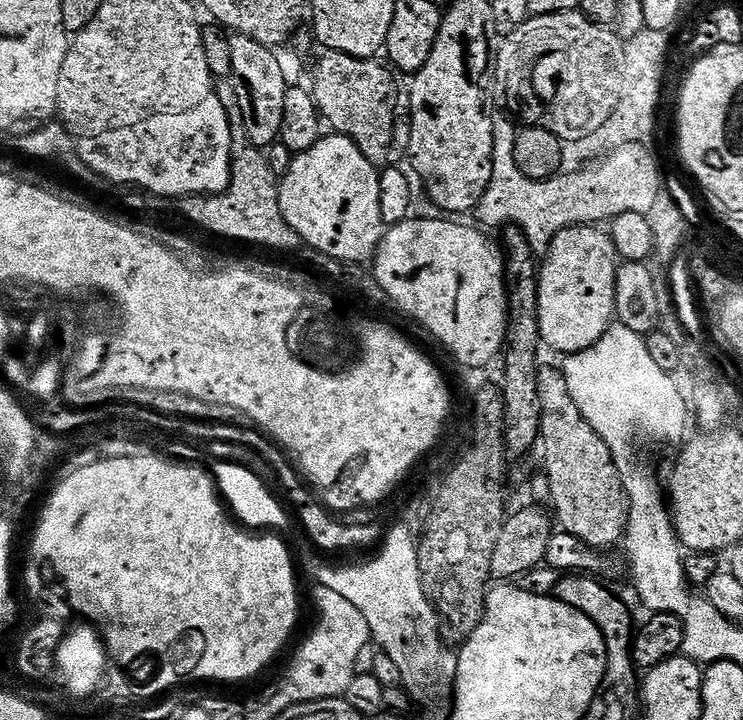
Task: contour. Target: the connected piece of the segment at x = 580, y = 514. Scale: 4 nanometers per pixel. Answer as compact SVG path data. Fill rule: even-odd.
M541 367L538 376L538 395L541 408L540 440L542 447L544 446L546 462L544 473L549 480L551 492L549 501L559 529L576 536L592 549L604 552L606 548L614 545L617 547L627 531L627 496L621 482L620 471L613 460L613 455L610 454L610 448L583 417L578 404L570 396L569 386L559 367Z

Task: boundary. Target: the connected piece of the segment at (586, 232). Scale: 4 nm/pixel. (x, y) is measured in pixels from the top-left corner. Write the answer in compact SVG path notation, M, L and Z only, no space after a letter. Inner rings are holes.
M577 226L558 233L538 268L540 339L556 352L581 352L606 330L616 317L615 278L618 255L609 233L600 226Z

